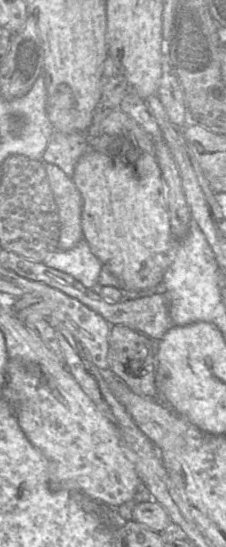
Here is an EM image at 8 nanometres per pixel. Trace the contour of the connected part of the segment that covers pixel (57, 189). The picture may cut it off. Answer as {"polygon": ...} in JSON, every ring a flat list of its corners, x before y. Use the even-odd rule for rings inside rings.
{"polygon":[[44,164,59,214,58,249,69,250,84,239,81,223,82,196,71,176,55,164]]}

